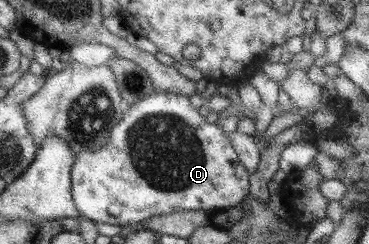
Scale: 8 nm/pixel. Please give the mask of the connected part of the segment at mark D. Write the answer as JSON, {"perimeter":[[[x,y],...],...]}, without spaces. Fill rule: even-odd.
{"perimeter":[[[156,91],[146,99],[138,100],[134,105],[125,110],[123,120],[114,129],[107,140],[107,144],[100,151],[82,151],[75,156],[71,169],[71,192],[78,211],[93,223],[103,223],[122,227],[138,228],[140,222],[146,221],[155,215],[170,215],[178,210],[204,210],[205,212],[225,211],[229,207],[237,206],[249,195],[249,173],[240,163],[238,154],[233,148],[227,134],[222,132],[219,121],[215,118],[204,117],[195,110],[186,96]]]}

